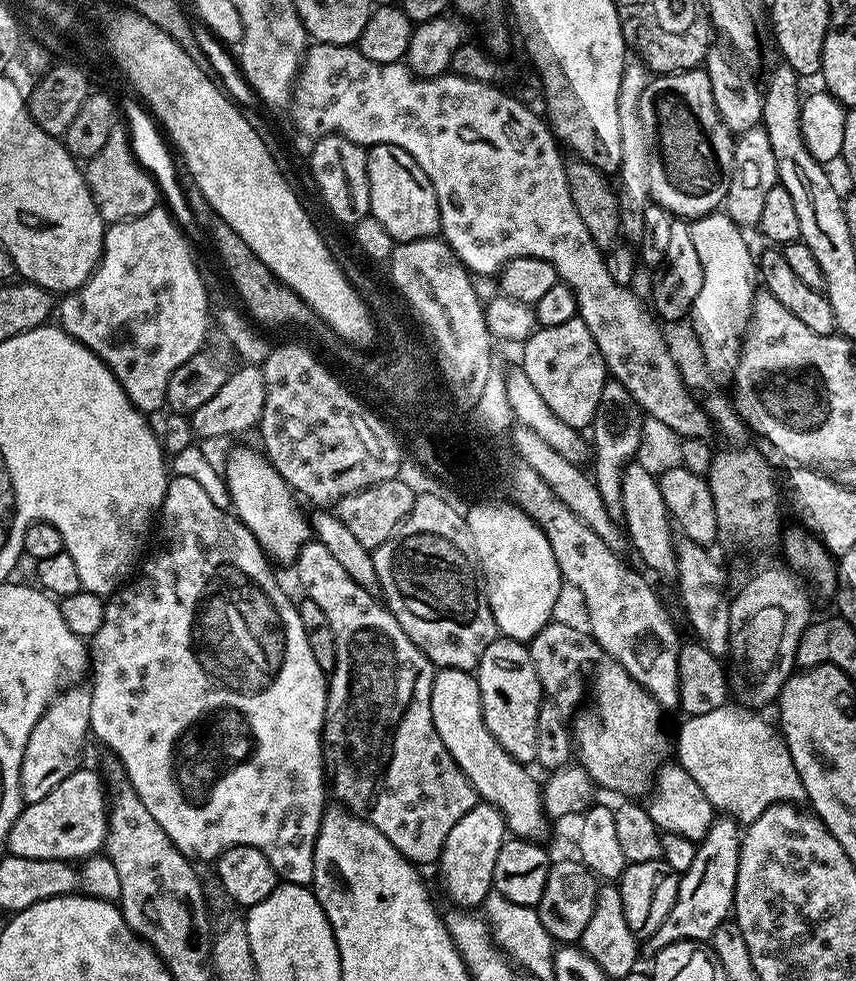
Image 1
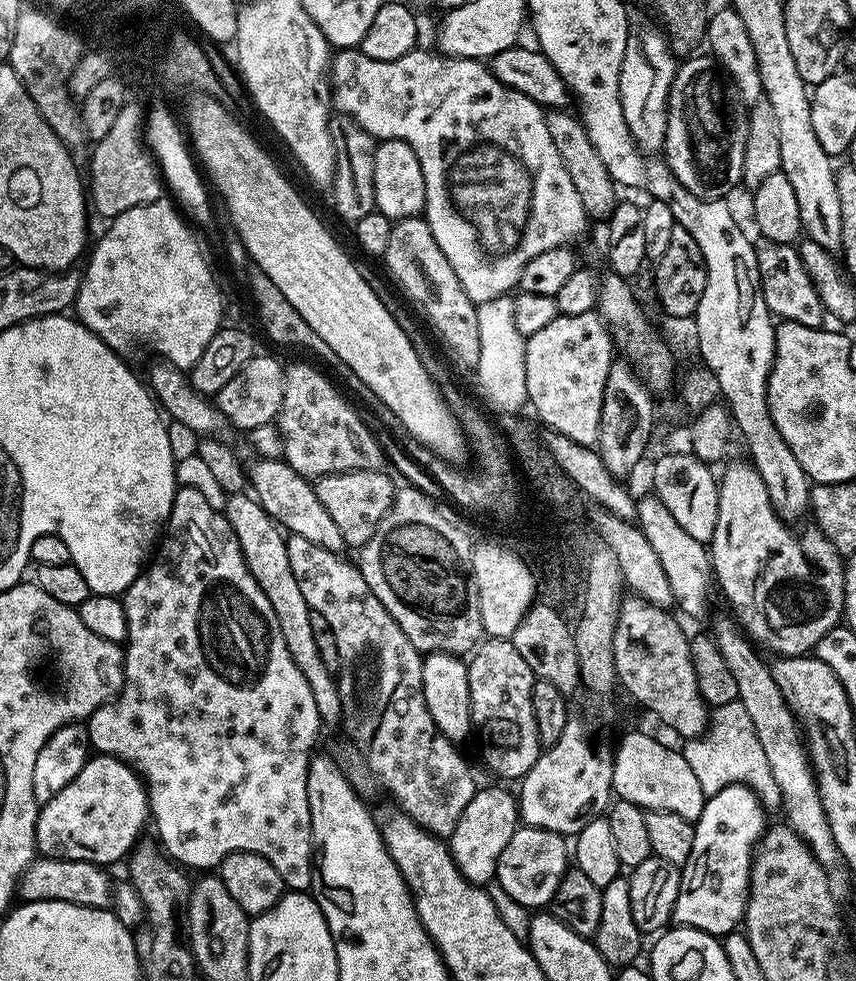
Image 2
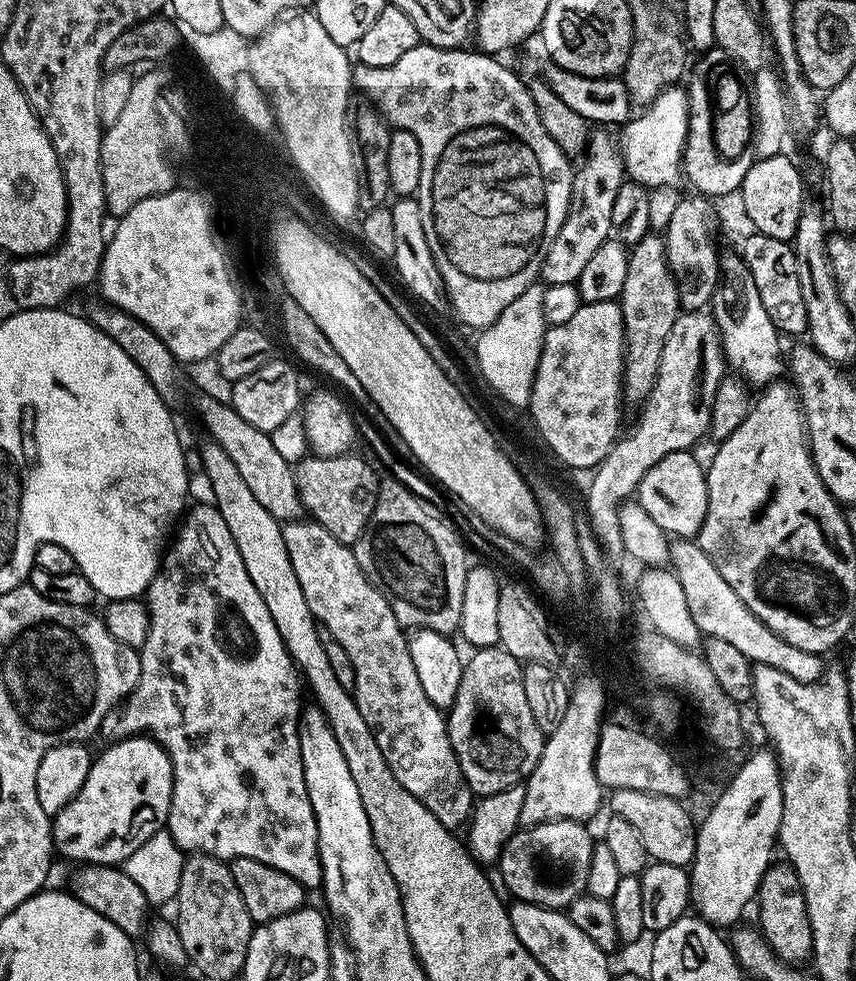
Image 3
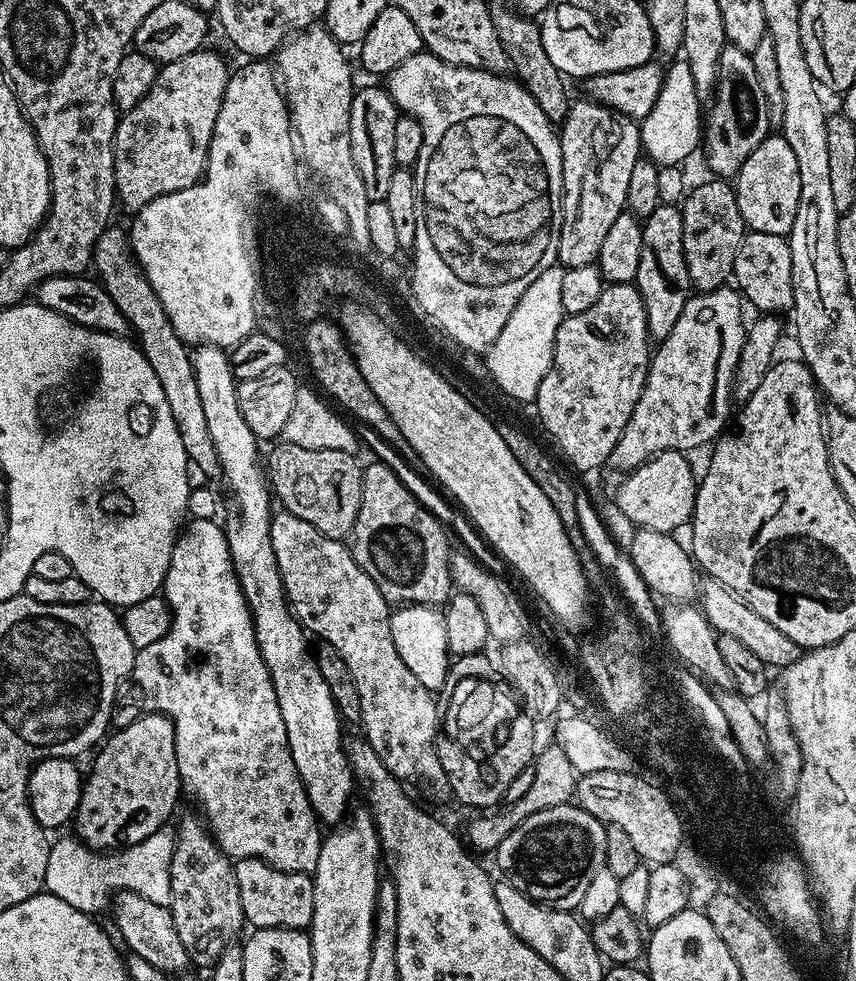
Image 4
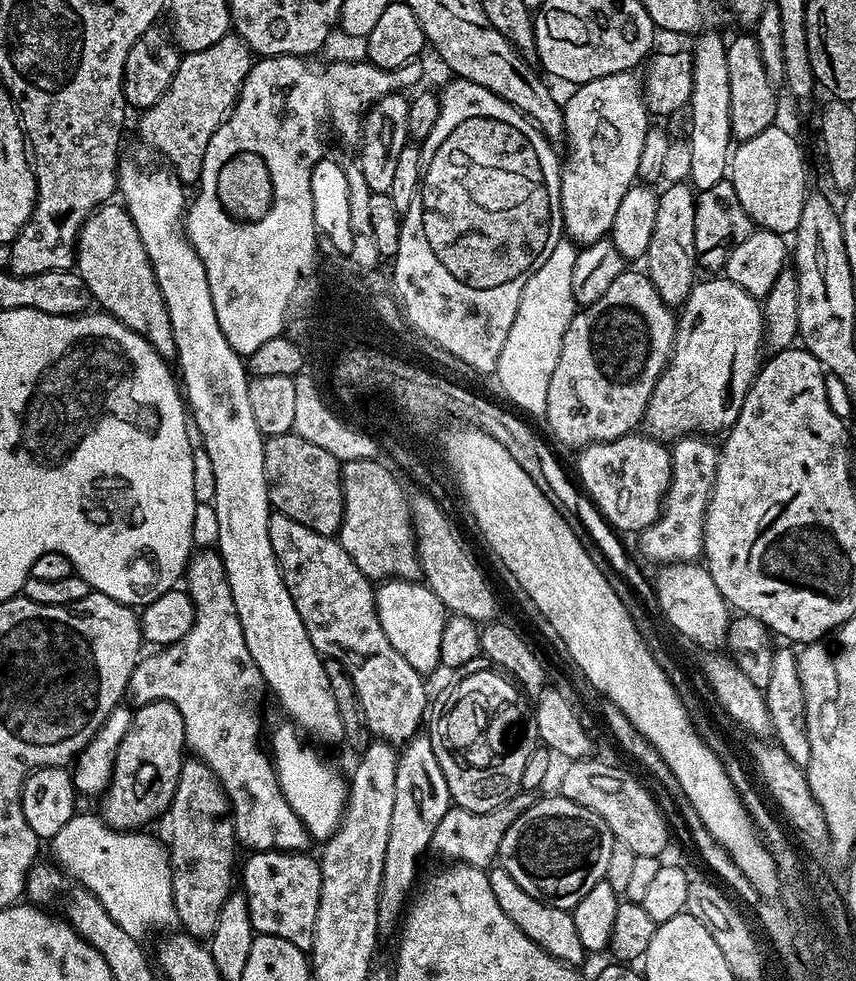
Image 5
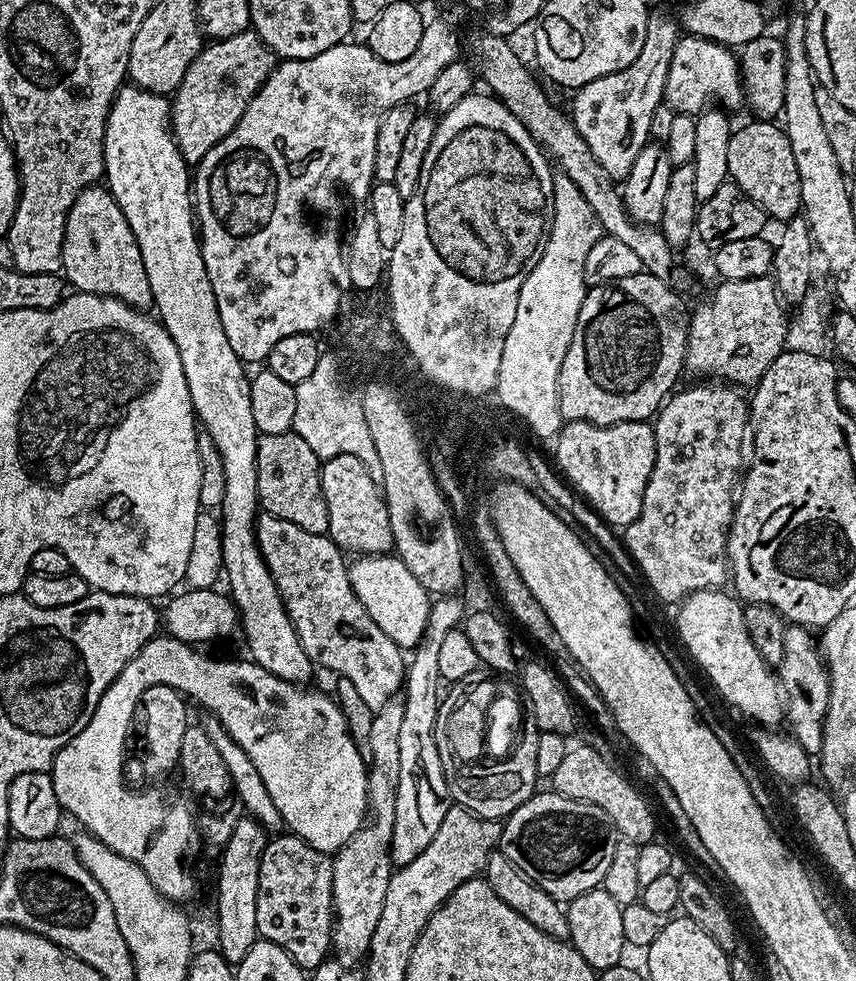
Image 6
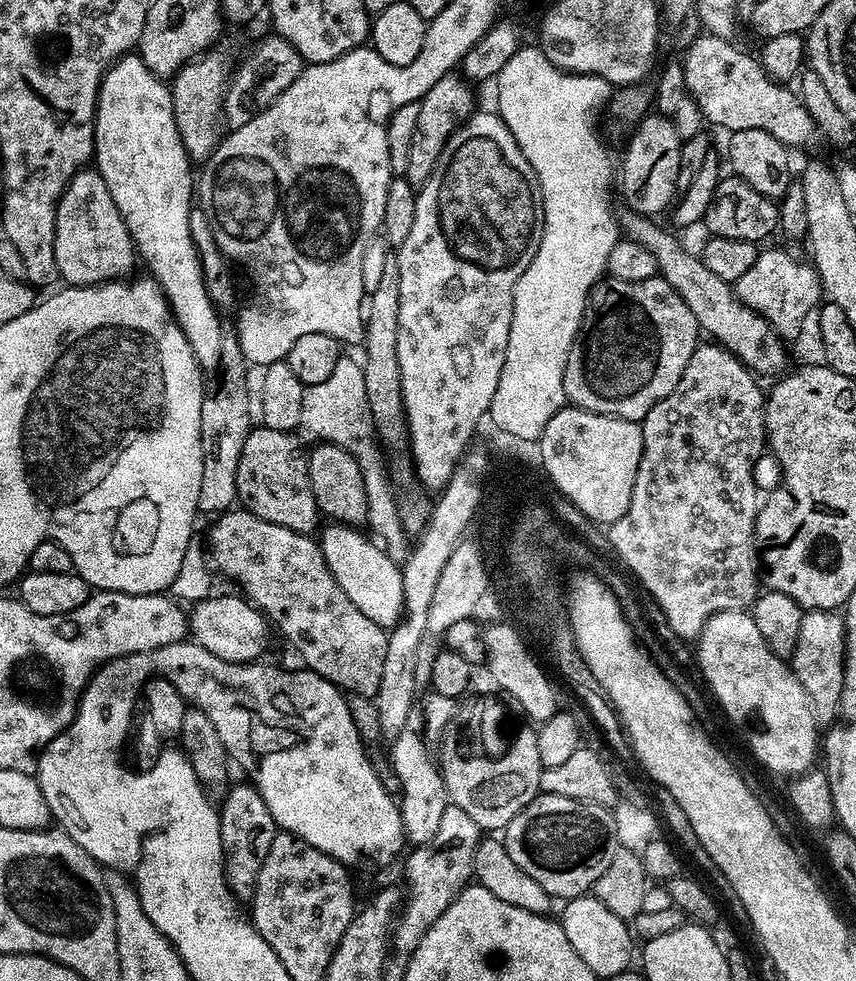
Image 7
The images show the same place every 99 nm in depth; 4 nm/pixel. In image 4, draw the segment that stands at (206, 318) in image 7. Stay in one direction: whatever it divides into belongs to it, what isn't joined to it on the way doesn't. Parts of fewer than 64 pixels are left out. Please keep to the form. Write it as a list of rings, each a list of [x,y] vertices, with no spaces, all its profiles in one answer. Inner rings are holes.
[[[205,344],[192,352],[192,365],[198,394],[202,397],[202,410],[206,414],[206,426],[210,429],[210,438],[214,438],[214,448],[218,450],[220,470],[223,479],[228,479],[228,488],[236,503],[236,513],[226,523],[230,558],[240,580],[242,594],[252,609],[254,634],[266,662],[266,670],[270,670],[274,694],[278,694],[278,710],[282,710],[282,722],[286,722],[290,754],[317,817],[325,825],[336,826],[349,811],[348,799],[354,785],[352,767],[344,753],[345,741],[340,740],[340,711],[334,706],[334,698],[330,698],[330,686],[326,686],[322,679],[310,644],[308,648],[309,637],[300,627],[300,621],[292,613],[288,597],[284,595],[274,546],[270,546],[270,485],[262,467],[262,456],[256,453],[258,441],[250,426],[246,426],[242,410],[238,410],[238,381],[232,374],[229,353]]]

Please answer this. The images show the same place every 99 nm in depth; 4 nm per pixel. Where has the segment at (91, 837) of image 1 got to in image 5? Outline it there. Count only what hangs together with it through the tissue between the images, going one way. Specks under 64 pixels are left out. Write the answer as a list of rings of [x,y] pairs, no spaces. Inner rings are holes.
[[[155,700],[135,709],[129,732],[116,750],[112,763],[112,779],[102,793],[104,801],[98,809],[105,824],[119,832],[145,827],[151,816],[163,817],[172,805],[178,774],[186,759],[184,723],[178,706]]]

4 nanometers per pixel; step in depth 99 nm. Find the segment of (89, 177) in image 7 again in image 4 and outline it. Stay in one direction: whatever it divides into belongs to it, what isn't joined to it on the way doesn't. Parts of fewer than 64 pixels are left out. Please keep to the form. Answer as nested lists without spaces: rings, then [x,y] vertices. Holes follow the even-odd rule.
[[[115,226],[105,228],[96,243],[94,272],[128,320],[129,329],[134,334],[136,331],[135,339],[144,351],[146,362],[150,362],[154,374],[158,374],[158,382],[162,382],[170,414],[174,414],[174,426],[178,426],[178,438],[182,438],[188,459],[201,467],[206,478],[219,477],[220,459],[218,450],[214,448],[214,438],[210,438],[210,429],[206,426],[206,414],[202,410],[202,397],[198,394],[198,382],[192,365],[192,352],[189,345],[178,338],[166,310],[162,310],[162,302],[158,302],[158,294],[154,294],[144,271],[132,255],[130,236],[125,229],[123,232]]]

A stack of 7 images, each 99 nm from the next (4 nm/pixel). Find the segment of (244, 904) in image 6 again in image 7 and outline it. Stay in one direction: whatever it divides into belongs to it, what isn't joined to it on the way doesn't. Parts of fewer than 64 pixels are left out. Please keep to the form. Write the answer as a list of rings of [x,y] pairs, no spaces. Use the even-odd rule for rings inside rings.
[[[251,782],[233,783],[223,793],[224,805],[219,805],[220,837],[222,838],[222,858],[224,859],[224,877],[237,901],[250,902],[258,886],[258,874],[262,871],[262,862],[266,862],[266,853],[274,842],[278,831],[276,819],[270,814],[262,794],[258,794]]]

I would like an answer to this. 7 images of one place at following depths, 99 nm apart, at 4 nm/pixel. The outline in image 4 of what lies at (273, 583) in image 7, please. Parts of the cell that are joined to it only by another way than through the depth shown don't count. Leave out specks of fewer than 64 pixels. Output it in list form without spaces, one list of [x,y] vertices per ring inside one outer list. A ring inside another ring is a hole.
[[[283,510],[277,513],[270,522],[270,546],[274,546],[288,606],[300,621],[301,628],[313,637],[316,635],[316,638],[330,642],[334,650],[342,654],[342,662],[350,666],[354,686],[358,686],[358,698],[362,698],[360,724],[364,739],[370,742],[370,746],[374,746],[386,770],[390,770],[390,774],[394,774],[397,780],[417,780],[428,787],[428,792],[434,799],[449,799],[452,787],[436,753],[438,729],[442,724],[442,716],[437,709],[437,697],[428,692],[426,686],[422,686],[422,682],[418,682],[418,678],[410,674],[406,662],[402,662],[402,654],[398,654],[390,630],[392,618],[388,599],[384,597],[382,590],[378,590],[374,578],[370,578],[370,574],[366,574],[362,566],[358,566],[347,543],[314,530],[310,522],[302,522],[302,518],[294,514]]]

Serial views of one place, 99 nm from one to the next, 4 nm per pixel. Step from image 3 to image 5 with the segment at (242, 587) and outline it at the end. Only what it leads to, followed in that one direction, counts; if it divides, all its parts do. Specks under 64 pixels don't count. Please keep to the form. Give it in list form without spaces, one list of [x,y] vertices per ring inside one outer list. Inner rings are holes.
[[[200,550],[189,560],[186,569],[186,591],[188,597],[191,598],[193,606],[196,607],[196,617],[194,618],[194,626],[190,626],[190,630],[186,634],[184,640],[179,640],[177,644],[169,644],[161,647],[153,656],[145,655],[143,659],[137,663],[132,677],[128,683],[128,692],[130,696],[136,699],[137,705],[149,704],[155,700],[165,700],[174,706],[178,706],[178,714],[182,714],[182,722],[184,723],[184,743],[187,751],[191,753],[195,759],[206,762],[206,766],[210,766],[210,770],[214,770],[214,774],[219,778],[220,784],[224,787],[224,793],[228,796],[228,803],[232,805],[232,821],[236,823],[236,839],[241,845],[244,844],[248,850],[252,852],[265,852],[266,850],[276,850],[277,852],[302,852],[305,851],[310,844],[310,837],[306,826],[302,822],[302,818],[298,818],[298,814],[294,814],[294,810],[290,806],[290,802],[286,802],[286,798],[280,789],[280,783],[276,777],[276,766],[272,762],[272,757],[260,745],[260,712],[256,709],[256,702],[260,698],[260,688],[265,687],[265,682],[260,677],[258,666],[254,666],[254,658],[250,658],[250,650],[246,650],[246,638],[242,638],[242,622],[238,622],[238,610],[234,606],[234,598],[230,594],[230,582],[228,576],[224,573],[224,563],[220,557],[220,553],[215,550]]]

